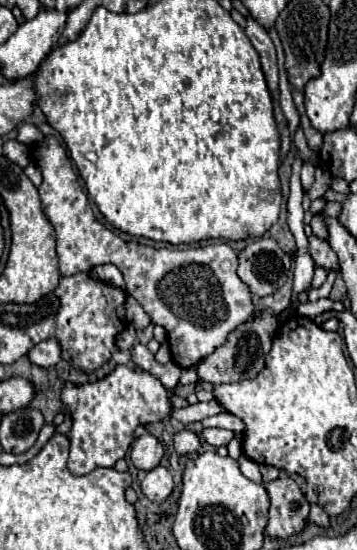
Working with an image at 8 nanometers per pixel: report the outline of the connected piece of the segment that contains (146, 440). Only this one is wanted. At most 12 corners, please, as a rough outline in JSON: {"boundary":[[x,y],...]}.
{"boundary":[[145,433],[131,445],[131,461],[149,471],[163,457],[159,439]]}

